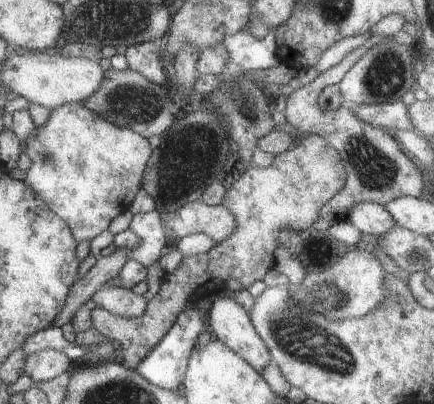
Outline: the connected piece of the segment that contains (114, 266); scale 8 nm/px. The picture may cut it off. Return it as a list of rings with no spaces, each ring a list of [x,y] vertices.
[[[117,249],[108,257],[98,258],[96,264],[86,272],[82,277],[75,281],[75,284],[69,291],[67,300],[62,306],[61,312],[52,322],[51,327],[62,327],[70,323],[78,310],[84,306],[92,296],[112,279],[118,277],[124,264],[128,261],[126,256],[132,249]]]

